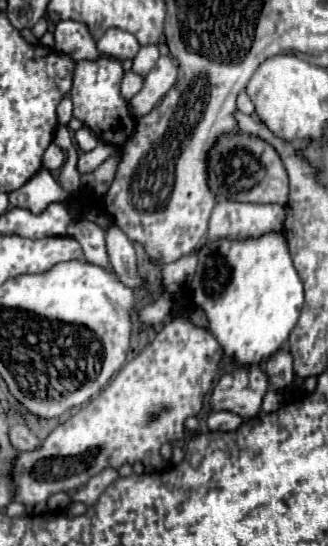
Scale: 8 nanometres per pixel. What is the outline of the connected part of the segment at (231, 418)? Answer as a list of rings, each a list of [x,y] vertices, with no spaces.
[[[212,411],[208,417],[210,431],[236,431],[240,423],[242,423],[242,417],[230,411]]]

